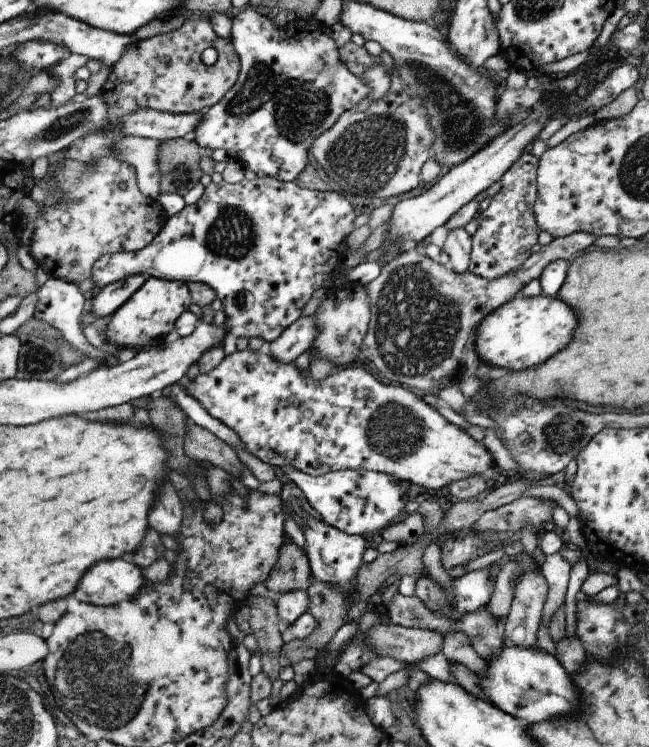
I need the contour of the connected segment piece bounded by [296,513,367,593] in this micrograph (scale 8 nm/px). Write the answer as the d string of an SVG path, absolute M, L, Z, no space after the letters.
M299 513L296 519L306 539L304 550L310 563L313 578L332 583L333 585L340 585L345 593L355 591L353 580L360 565L364 563L362 555L367 549L365 544L366 538L342 532L303 513Z

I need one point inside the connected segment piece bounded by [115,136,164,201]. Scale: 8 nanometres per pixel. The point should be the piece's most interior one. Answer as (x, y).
(141, 152)

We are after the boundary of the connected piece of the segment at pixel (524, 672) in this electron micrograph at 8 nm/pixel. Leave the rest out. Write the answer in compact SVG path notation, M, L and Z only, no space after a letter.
M502 645L485 661L487 662L485 674L482 676L476 674L479 676L482 696L486 700L490 700L494 706L498 706L500 710L508 712L510 716L524 718L526 722L534 724L534 722L540 722L540 720L548 720L552 716L568 716L568 714L572 714L576 710L576 688L572 686L570 676L562 668L562 664L544 649Z

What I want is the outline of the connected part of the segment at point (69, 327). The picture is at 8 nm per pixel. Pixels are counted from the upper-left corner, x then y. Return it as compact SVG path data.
M50 277L43 286L41 286L36 293L36 304L34 306L34 318L41 319L45 323L48 323L51 327L54 327L61 333L62 338L69 342L70 345L76 347L79 351L82 351L87 358L94 358L98 360L99 367L112 368L115 364L118 364L119 357L112 355L112 349L99 350L92 344L88 343L86 337L84 337L81 331L82 314L84 314L84 295L78 289L78 285L72 282L68 282L58 277Z

